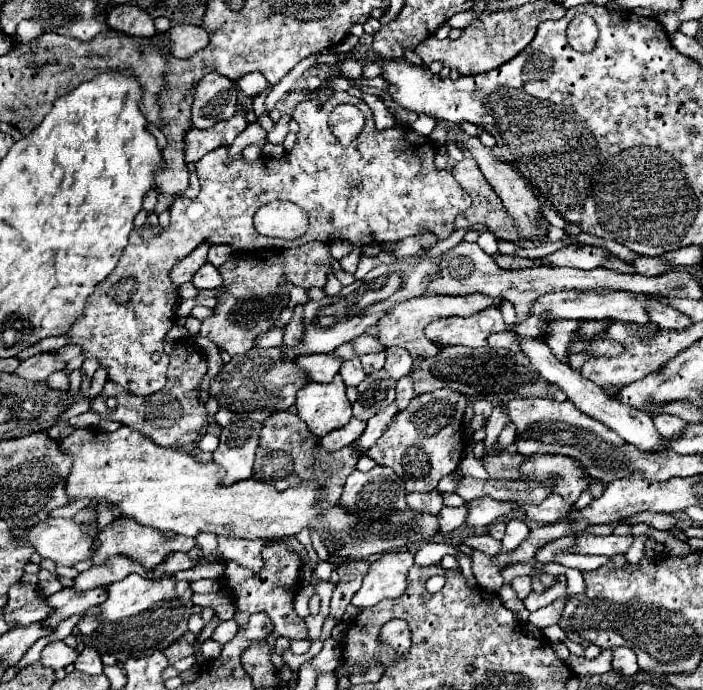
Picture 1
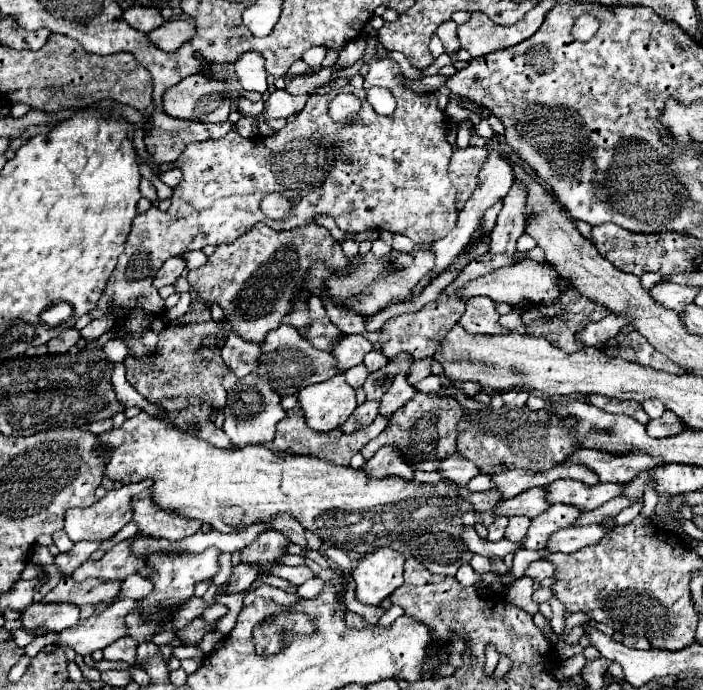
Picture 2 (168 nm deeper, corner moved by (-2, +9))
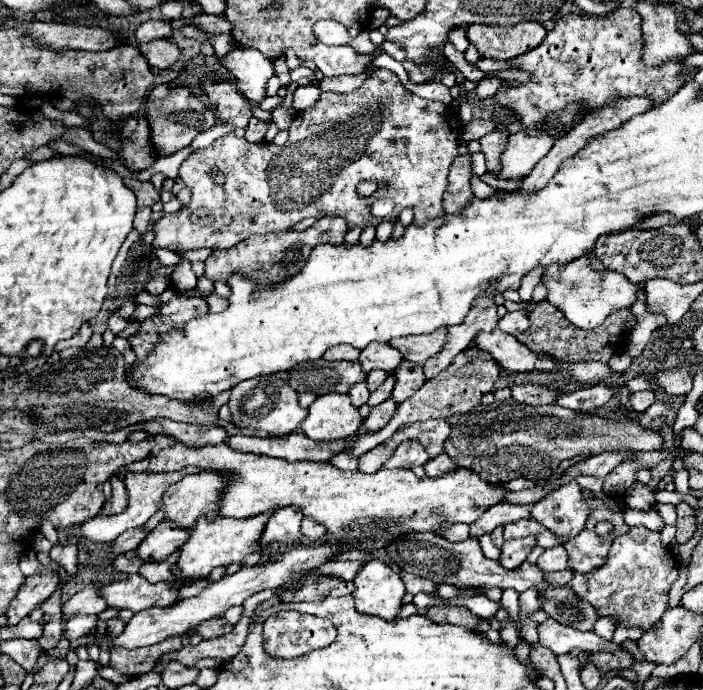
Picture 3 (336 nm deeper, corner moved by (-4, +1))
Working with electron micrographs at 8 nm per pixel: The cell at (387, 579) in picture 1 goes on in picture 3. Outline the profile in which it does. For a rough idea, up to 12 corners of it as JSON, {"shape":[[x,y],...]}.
{"shape":[[384,561],[354,577],[356,611],[392,621],[406,593]]}

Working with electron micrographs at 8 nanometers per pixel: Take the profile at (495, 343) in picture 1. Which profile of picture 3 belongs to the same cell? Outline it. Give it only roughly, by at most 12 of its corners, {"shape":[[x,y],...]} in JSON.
{"shape":[[526,311],[506,313],[498,327],[510,335],[528,329]]}

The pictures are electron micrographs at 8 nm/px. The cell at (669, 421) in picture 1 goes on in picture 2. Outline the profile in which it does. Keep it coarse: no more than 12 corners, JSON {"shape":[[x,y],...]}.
{"shape":[[658,399],[642,401],[650,419],[662,417],[666,407]]}

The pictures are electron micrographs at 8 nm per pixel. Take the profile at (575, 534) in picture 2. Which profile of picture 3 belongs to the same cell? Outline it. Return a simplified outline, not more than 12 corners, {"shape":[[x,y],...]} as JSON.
{"shape":[[562,545],[546,549],[536,565],[542,571],[568,569]]}

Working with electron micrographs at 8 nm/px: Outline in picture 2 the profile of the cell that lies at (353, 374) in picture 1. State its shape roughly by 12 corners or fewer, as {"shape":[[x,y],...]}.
{"shape":[[364,365],[348,369],[344,373],[350,387],[360,389],[368,371]]}

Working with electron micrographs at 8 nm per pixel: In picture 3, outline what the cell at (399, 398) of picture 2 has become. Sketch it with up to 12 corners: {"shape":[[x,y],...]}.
{"shape":[[402,361],[396,369],[392,399],[412,397],[426,377],[422,365]]}

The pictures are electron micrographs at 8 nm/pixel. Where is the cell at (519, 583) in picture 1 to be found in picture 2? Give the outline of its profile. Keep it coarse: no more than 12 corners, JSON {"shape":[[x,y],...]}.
{"shape":[[550,561],[530,563],[524,575],[538,581],[555,575]]}

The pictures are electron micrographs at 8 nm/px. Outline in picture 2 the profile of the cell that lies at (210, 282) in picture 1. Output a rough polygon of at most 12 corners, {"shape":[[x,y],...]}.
{"shape":[[190,251],[180,257],[186,259],[188,269],[198,269],[206,263],[202,251]]}

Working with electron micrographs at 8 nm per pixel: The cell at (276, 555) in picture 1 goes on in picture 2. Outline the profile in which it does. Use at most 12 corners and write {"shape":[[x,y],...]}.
{"shape":[[276,529],[262,531],[242,549],[242,563],[262,571],[284,555],[286,537]]}

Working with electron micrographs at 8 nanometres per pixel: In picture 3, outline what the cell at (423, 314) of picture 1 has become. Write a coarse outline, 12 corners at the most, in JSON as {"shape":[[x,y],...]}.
{"shape":[[588,257],[552,265],[546,301],[580,329],[632,307],[638,285]]}

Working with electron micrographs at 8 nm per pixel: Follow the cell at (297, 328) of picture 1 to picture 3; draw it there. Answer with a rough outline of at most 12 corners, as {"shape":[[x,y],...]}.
{"shape":[[336,345],[324,353],[326,361],[356,361],[360,349]]}

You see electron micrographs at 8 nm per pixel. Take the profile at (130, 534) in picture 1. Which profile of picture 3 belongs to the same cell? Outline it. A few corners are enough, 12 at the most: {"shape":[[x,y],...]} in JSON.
{"shape":[[212,471],[186,475],[162,497],[164,519],[190,529],[212,521],[222,485]]}

